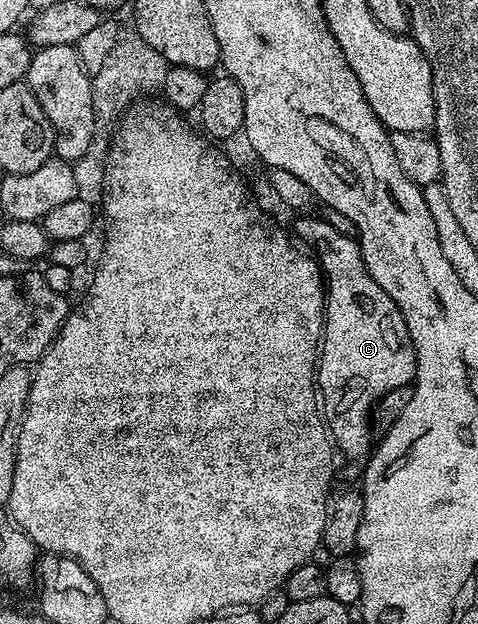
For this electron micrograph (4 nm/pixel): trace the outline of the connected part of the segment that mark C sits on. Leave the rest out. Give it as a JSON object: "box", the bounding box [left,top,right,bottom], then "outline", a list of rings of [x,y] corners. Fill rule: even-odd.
{"box":[291,217,416,396],"outline":[[[323,217],[300,218],[292,230],[291,233],[314,255],[326,283],[318,376],[365,374],[372,378],[372,385],[381,396],[395,386],[409,385],[416,377],[416,353],[406,320],[394,300],[390,300],[374,276],[370,276],[359,241],[342,236]]]}

